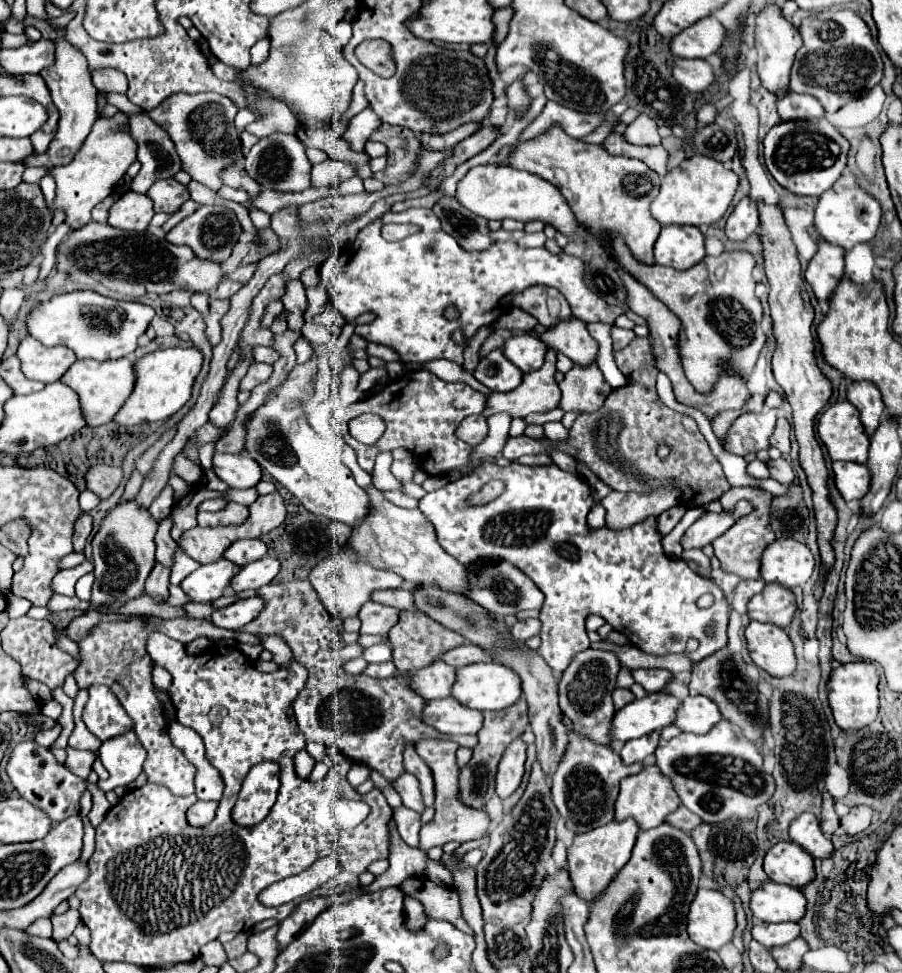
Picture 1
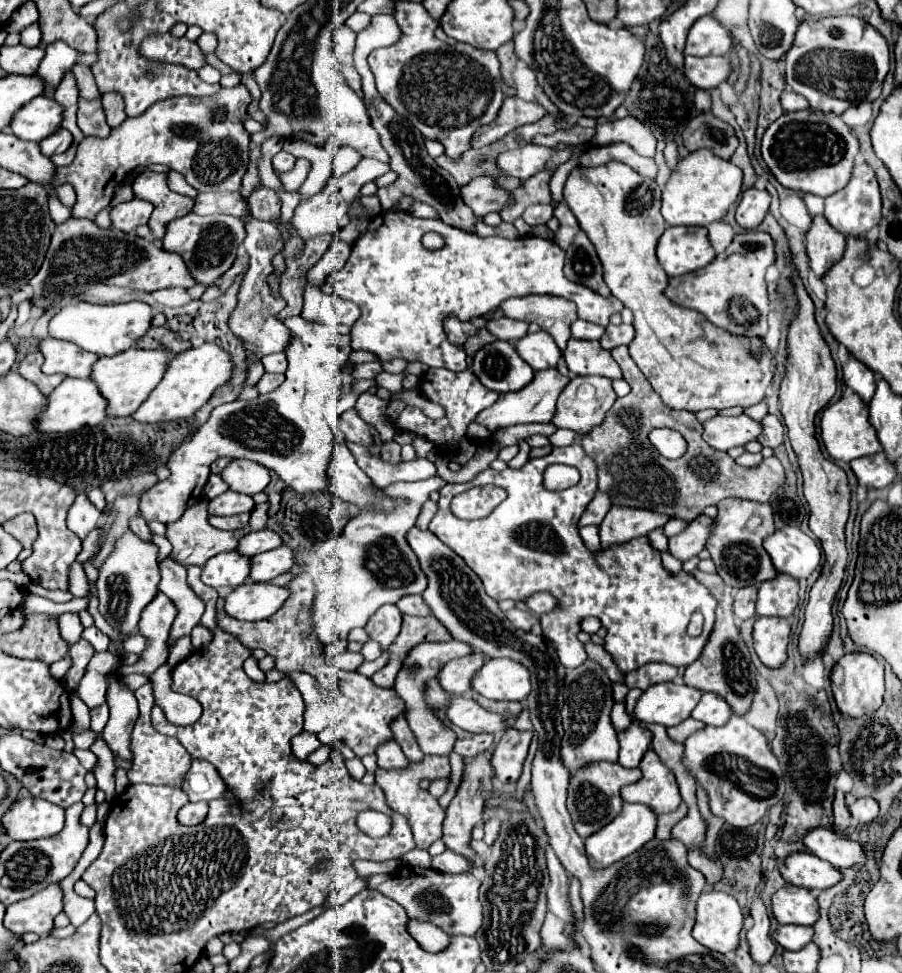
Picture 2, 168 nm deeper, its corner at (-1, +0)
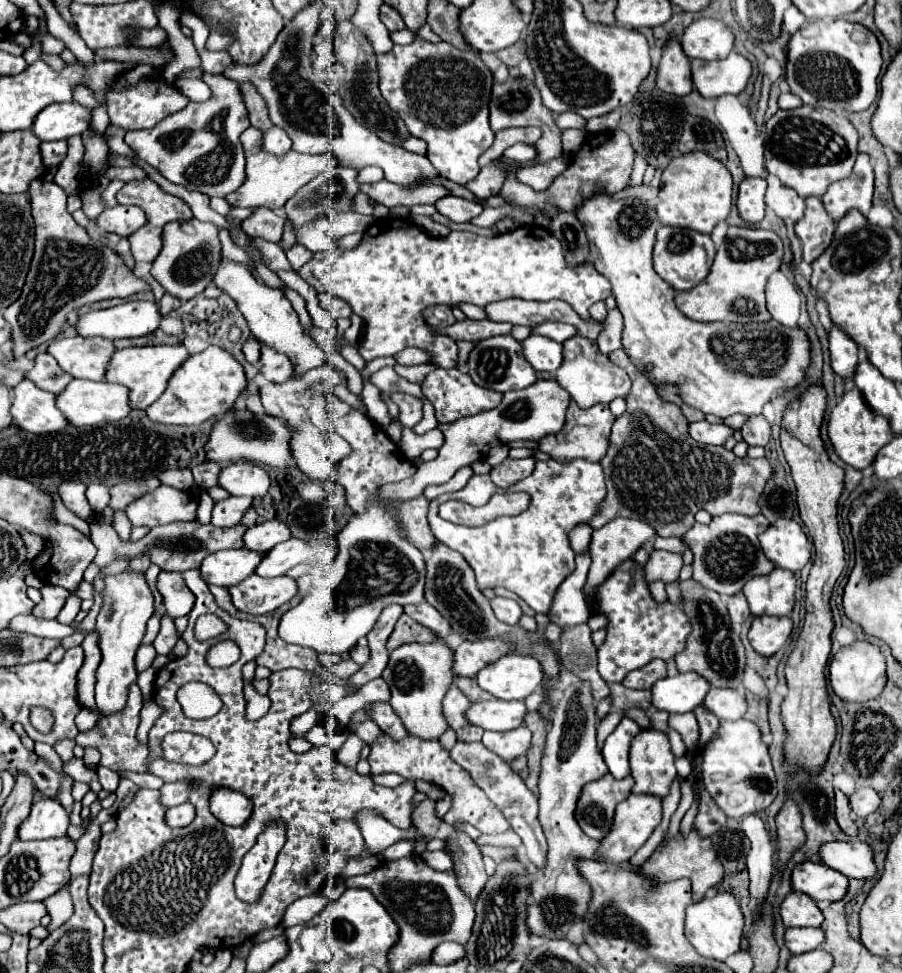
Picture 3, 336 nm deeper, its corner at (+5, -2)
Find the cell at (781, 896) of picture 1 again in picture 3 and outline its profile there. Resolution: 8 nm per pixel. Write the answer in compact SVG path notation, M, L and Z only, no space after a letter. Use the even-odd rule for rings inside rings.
M789 893L781 903L781 919L785 927L821 927L823 913L805 893Z

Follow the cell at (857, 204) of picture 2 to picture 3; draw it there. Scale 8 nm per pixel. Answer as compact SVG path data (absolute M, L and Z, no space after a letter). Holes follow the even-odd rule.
M859 153L855 167L849 177L829 185L827 193L821 197L827 213L839 221L849 209L859 209L863 215L871 209L873 197L873 165L867 153Z

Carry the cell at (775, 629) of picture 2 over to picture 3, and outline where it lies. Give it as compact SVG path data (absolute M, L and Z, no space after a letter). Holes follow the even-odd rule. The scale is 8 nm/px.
M761 615L761 617L753 617L749 629L749 641L757 653L771 657L787 643L791 631L793 631L791 617Z

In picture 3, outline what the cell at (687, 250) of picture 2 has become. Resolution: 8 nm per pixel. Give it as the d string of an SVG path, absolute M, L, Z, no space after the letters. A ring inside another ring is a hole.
M659 227L653 251L653 267L657 275L663 281L667 281L675 291L687 291L697 287L709 275L713 259L715 259L715 247L709 235L681 227Z

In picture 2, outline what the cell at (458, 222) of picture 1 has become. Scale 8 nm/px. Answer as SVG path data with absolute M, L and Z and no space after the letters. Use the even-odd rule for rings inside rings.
M377 99L371 105L367 105L367 111L369 111L369 117L371 117L371 125L379 133L381 143L383 143L385 151L391 157L389 165L399 175L393 185L381 187L377 191L379 199L381 199L383 211L389 211L389 203L395 203L399 197L411 195L417 201L423 201L423 203L431 205L439 213L439 219L443 223L447 223L451 227L457 227L461 231L475 233L475 221L477 221L477 217L473 215L473 211L461 199L461 189L455 183L455 179L445 169L441 169L433 161L433 157L429 157L429 153L425 151L423 135L419 131L415 131L415 127L407 119L403 119L401 115L397 115L383 99Z

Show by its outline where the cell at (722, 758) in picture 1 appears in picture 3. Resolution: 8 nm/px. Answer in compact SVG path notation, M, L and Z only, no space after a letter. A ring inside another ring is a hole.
M747 719L721 723L721 737L717 737L717 741L709 741L709 749L705 749L703 753L703 783L705 789L711 793L711 797L715 799L715 803L725 811L727 817L733 819L765 811L773 803L777 795L777 779L775 779L767 745L761 741L761 733L755 723Z

